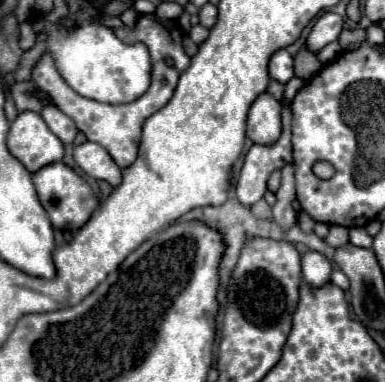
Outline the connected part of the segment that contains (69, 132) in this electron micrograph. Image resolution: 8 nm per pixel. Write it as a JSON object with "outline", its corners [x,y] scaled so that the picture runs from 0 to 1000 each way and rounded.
{"outline":[[[119,275],[109,285],[109,312],[119,317],[119,327],[130,332],[130,343],[166,374],[182,380],[203,348],[203,338],[192,332],[192,317],[177,301],[161,301],[161,291],[151,291],[145,275]]]}

